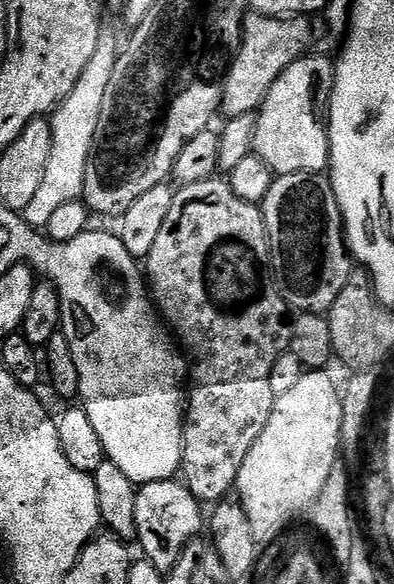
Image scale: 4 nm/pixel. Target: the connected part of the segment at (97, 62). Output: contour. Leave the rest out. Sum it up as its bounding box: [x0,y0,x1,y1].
[22,27,121,230]

